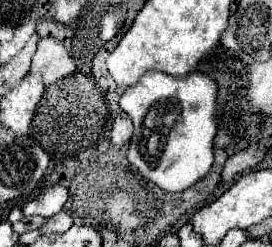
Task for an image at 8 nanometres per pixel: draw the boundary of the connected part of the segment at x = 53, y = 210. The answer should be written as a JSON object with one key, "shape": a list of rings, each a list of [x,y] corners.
{"shape":[[[55,183],[55,185],[49,185],[49,187],[43,187],[37,197],[33,197],[31,201],[27,201],[23,205],[23,213],[29,217],[29,215],[41,215],[41,217],[53,217],[57,215],[63,205],[67,201],[67,187],[61,185],[61,183]]]}

